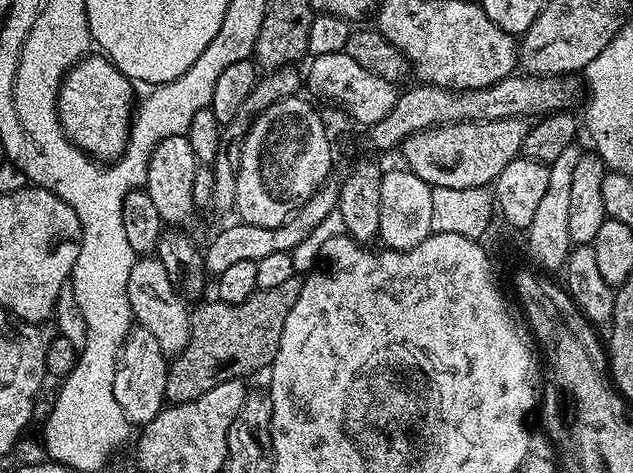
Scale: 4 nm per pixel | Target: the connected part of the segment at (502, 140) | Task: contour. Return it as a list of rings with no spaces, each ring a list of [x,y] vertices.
[[[527,117],[499,118],[485,122],[452,122],[449,126],[431,126],[428,130],[411,134],[399,147],[398,154],[404,157],[403,165],[406,169],[414,172],[414,176],[426,180],[428,186],[458,189],[489,187],[495,183],[502,168],[510,164],[510,160],[521,157],[529,129],[530,122]]]

